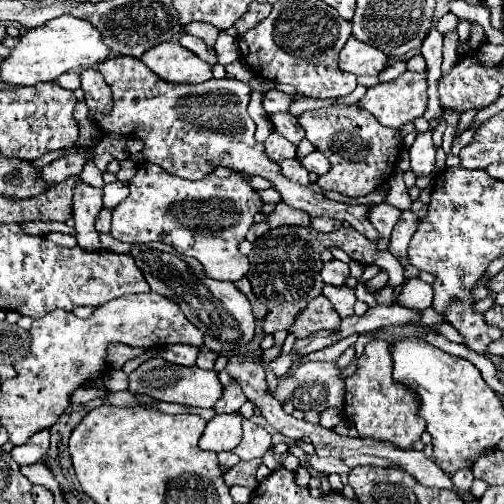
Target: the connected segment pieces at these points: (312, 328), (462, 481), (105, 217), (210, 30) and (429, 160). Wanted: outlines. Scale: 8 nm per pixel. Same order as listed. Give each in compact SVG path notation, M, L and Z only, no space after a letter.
M321 294L301 314L297 314L293 326L287 330L295 338L307 338L319 330L339 332L341 330L341 316L333 308L333 304Z
M461 470L461 472L455 472L451 480L453 480L453 484L455 484L459 490L469 492L471 482L473 482L473 474L471 474L471 470Z
M103 208L103 210L99 212L97 222L95 222L95 228L97 228L99 232L109 232L109 230L111 230L111 214L113 214L111 208Z
M191 22L189 26L185 26L185 32L193 34L193 36L197 36L201 40L205 40L205 44L209 44L209 46L215 44L215 38L219 34L219 30L215 26L209 26L207 22Z
M417 134L413 146L409 148L409 156L411 156L411 170L417 176L429 176L435 166L431 134Z

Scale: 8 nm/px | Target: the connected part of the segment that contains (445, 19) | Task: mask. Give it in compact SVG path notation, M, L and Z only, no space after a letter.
M449 12L449 14L445 14L445 16L441 16L441 18L437 20L437 30L439 30L441 34L445 34L445 32L449 32L449 30L455 30L457 24L459 24L459 18Z

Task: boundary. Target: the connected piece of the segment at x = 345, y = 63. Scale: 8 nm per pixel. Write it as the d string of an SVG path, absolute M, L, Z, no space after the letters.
M349 38L343 50L339 52L339 68L355 76L377 76L387 64L387 56L373 46Z

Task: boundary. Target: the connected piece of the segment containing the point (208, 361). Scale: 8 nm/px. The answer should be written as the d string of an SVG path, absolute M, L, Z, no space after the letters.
M201 348L201 350L199 350L199 358L197 358L197 366L199 366L199 368L205 368L205 370L213 370L215 358L217 358L215 352Z

